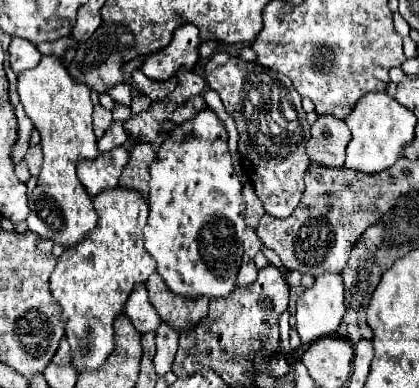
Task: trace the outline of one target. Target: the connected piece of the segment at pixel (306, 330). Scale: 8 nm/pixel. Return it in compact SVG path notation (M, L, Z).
M325 272L297 300L297 332L303 344L335 334L343 322L343 278Z

